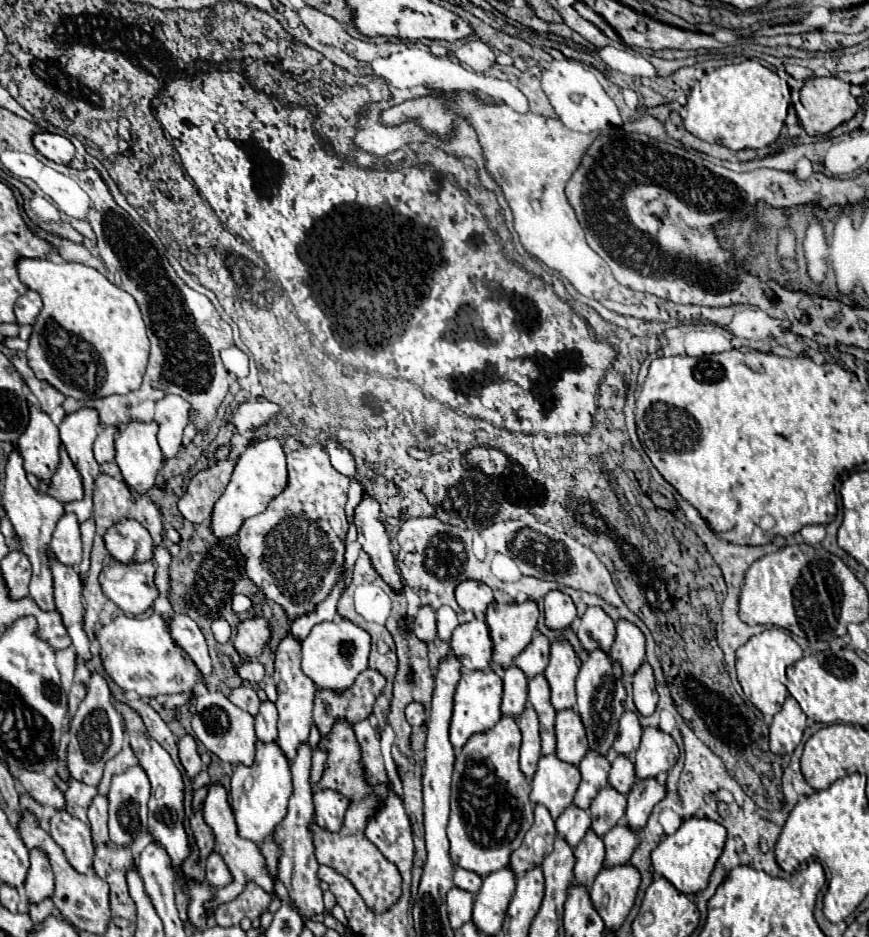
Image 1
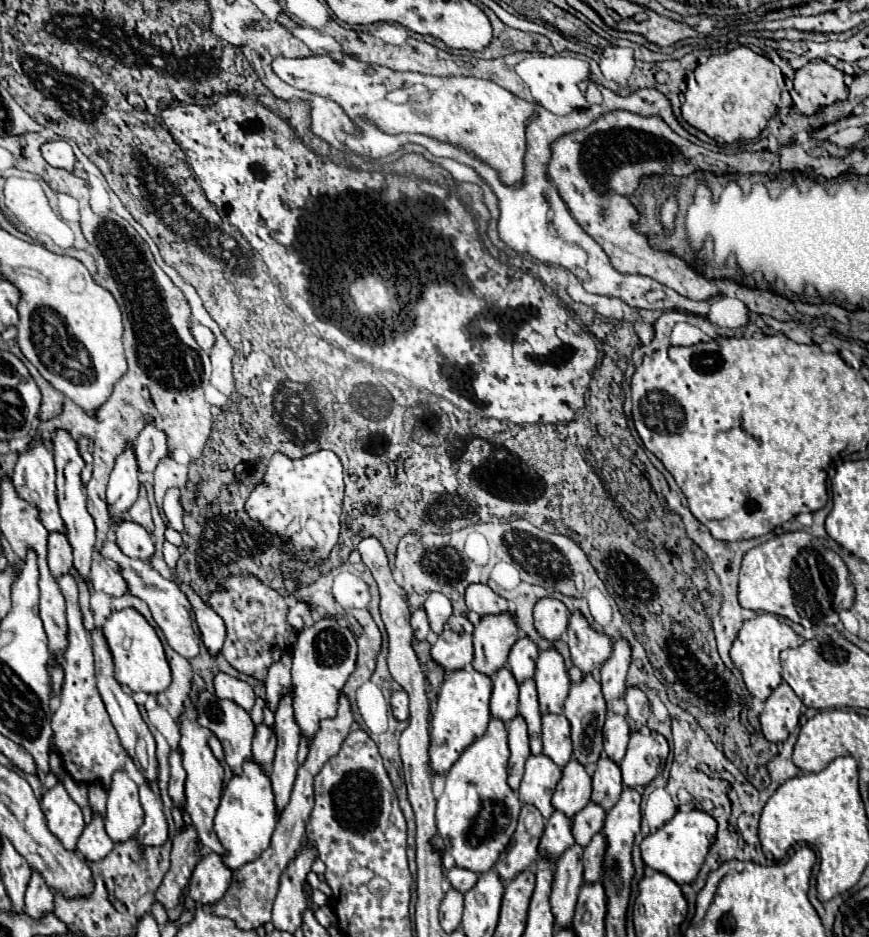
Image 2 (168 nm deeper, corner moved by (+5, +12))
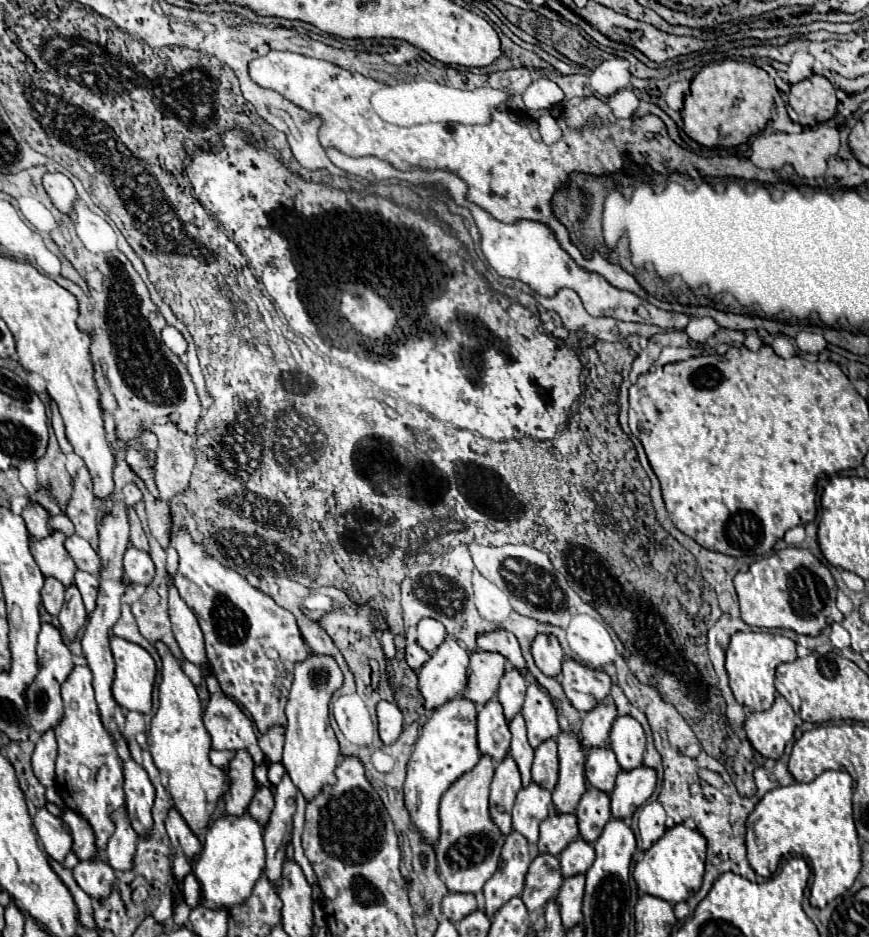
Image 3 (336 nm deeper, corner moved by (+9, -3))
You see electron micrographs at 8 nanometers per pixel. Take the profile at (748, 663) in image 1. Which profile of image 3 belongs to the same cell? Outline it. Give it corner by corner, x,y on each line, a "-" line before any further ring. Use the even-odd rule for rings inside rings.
769,631
735,632
731,636
729,648
727,648
727,674
729,674
729,686
733,690
733,696
739,704
747,706
751,712
757,710
769,710
775,700
775,668
783,662
793,662
797,658
795,654
795,642

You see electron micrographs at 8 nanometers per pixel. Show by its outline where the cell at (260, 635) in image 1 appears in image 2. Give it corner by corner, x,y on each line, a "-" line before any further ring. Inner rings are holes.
255,575
225,577
215,587
215,591
209,593
207,603
225,621
227,639
221,653
239,673
255,677
257,681
265,681
269,667
277,663
281,655
293,649
297,635
295,629
287,623
289,603
281,593
267,587
259,577

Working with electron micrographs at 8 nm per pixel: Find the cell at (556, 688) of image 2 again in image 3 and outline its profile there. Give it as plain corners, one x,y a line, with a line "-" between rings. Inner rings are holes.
531,678
527,684
527,694
521,714
525,716
529,744
533,748
537,748
543,740
555,738
559,734
559,720
553,700
547,694
547,690
539,686
535,678

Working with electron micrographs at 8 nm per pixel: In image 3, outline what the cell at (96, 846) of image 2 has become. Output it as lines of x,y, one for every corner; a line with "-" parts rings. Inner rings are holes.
85,860
79,862
73,868
73,876
77,880
77,884
93,898
99,900
103,896
107,896
107,892
111,890
111,884
115,880
115,870
111,868
111,864
101,862
101,860

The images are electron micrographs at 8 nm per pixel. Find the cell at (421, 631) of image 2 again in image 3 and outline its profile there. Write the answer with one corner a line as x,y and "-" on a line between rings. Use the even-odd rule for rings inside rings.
417,642
407,644
407,652
405,652
405,660
413,670
419,670
427,660
429,660
429,652
423,650

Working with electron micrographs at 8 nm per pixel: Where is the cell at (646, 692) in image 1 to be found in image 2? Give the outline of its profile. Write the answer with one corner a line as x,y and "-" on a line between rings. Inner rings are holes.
629,687
625,693
625,705
627,705
627,719
635,723
635,729
631,731
645,729
649,719
649,703
645,693
639,687

